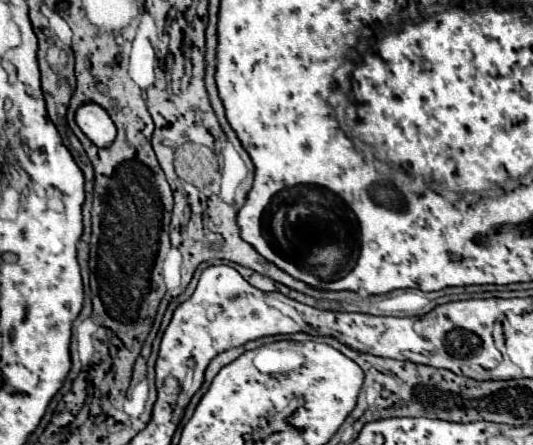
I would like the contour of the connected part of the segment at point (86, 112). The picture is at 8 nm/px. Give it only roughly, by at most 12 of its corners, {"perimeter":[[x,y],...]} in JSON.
{"perimeter":[[95,103],[77,109],[77,125],[99,149],[107,149],[117,129]]}

